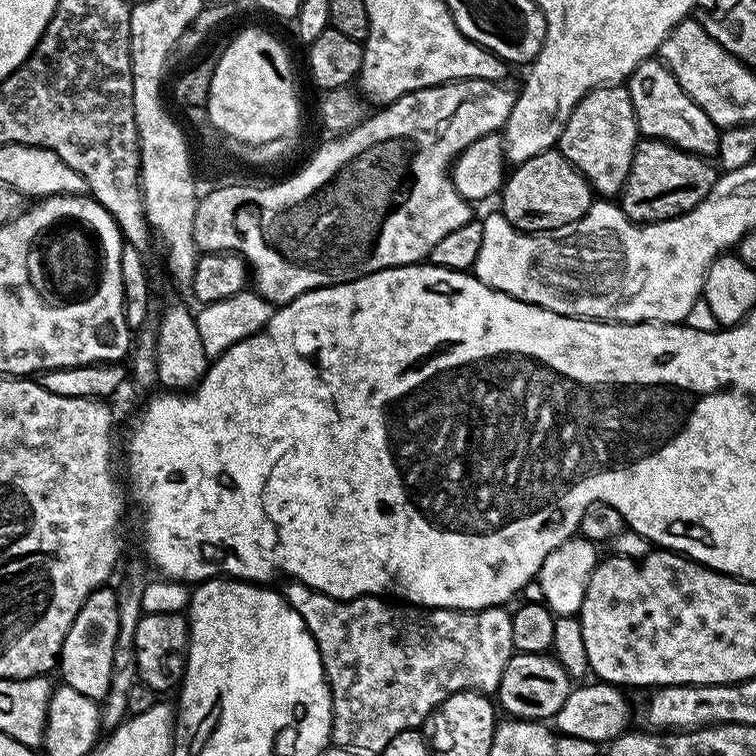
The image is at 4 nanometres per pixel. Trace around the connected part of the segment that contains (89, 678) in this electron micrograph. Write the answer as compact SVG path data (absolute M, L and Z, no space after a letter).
M105 586L97 588L86 598L78 618L70 626L62 642L58 673L67 687L86 694L86 698L102 702L110 690L110 674L114 670L114 646L118 638L118 602L115 591Z

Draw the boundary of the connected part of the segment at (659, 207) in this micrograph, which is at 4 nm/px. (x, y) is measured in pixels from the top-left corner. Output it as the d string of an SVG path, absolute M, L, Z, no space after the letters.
M644 138L634 150L634 162L630 162L630 174L626 178L624 191L618 197L618 203L620 209L636 224L653 224L659 220L669 220L694 210L698 202L706 199L712 187L716 185L717 175L717 165L711 159L675 148L673 144L668 144L664 140Z

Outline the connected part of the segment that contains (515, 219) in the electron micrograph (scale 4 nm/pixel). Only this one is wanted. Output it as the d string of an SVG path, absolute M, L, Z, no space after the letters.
M553 150L534 154L534 158L515 165L507 173L499 200L499 211L520 232L552 234L557 230L571 229L579 222L590 210L594 193L588 179L560 151Z

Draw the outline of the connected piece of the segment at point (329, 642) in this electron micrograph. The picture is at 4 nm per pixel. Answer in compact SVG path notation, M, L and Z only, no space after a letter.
M288 582L282 588L282 595L287 600L289 606L306 622L314 642L318 646L318 654L322 658L324 667L324 677L328 679L328 689L332 695L332 734L331 743L338 748L350 748L357 753L376 752L383 753L384 747L394 738L394 734L402 734L402 730L411 728L419 729L441 702L452 696L456 692L471 692L473 690L485 694L492 694L497 691L502 682L502 670L506 670L506 662L514 654L512 646L513 632L510 630L512 625L512 612L507 607L497 606L494 608L483 608L477 612L458 612L454 608L422 608L419 606L409 606L404 602L389 602L387 599L378 596L359 596L353 600L336 600L332 596L322 594L310 586L299 582Z

